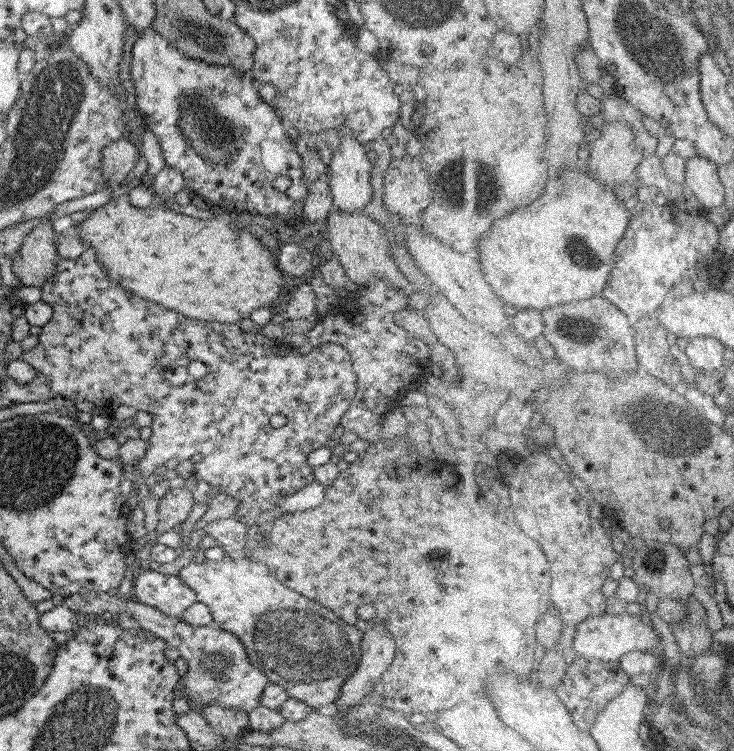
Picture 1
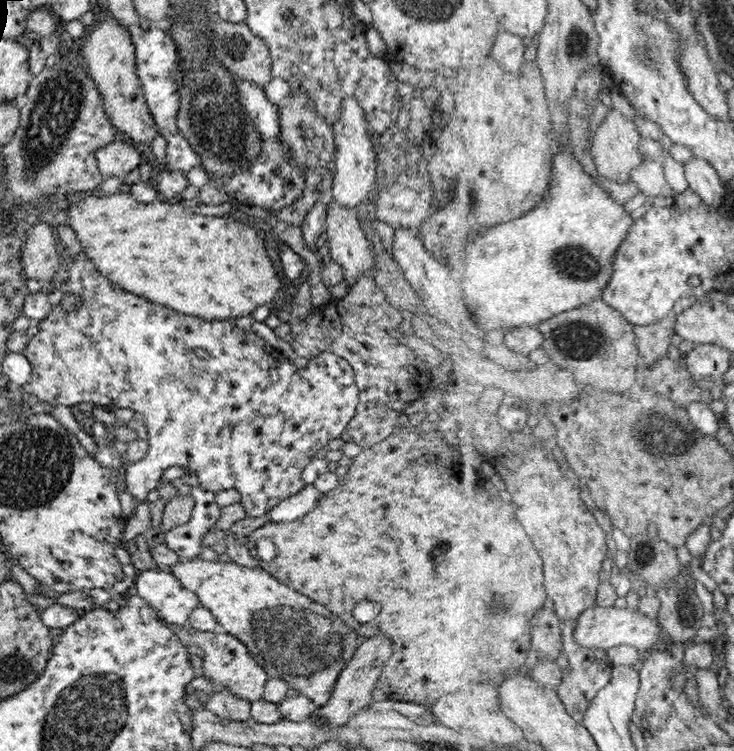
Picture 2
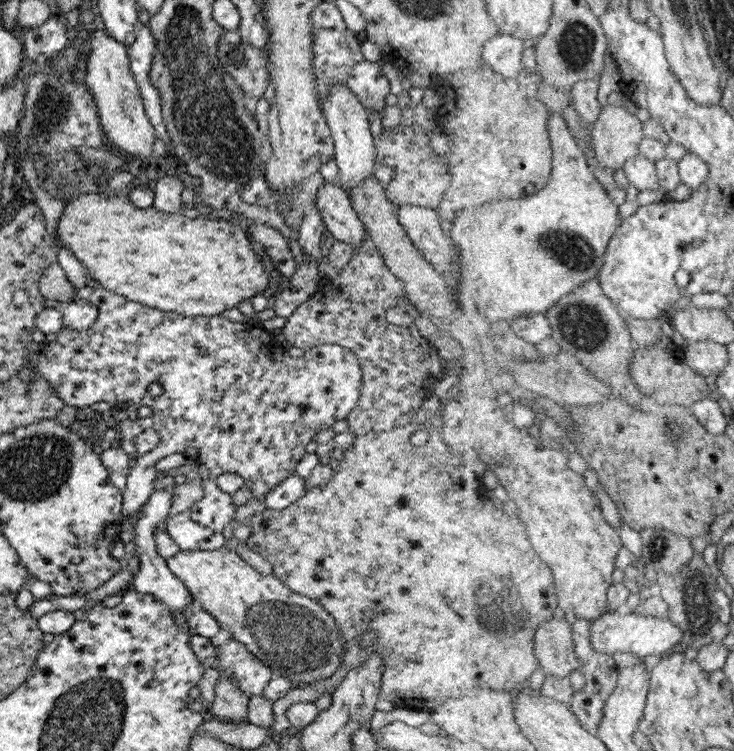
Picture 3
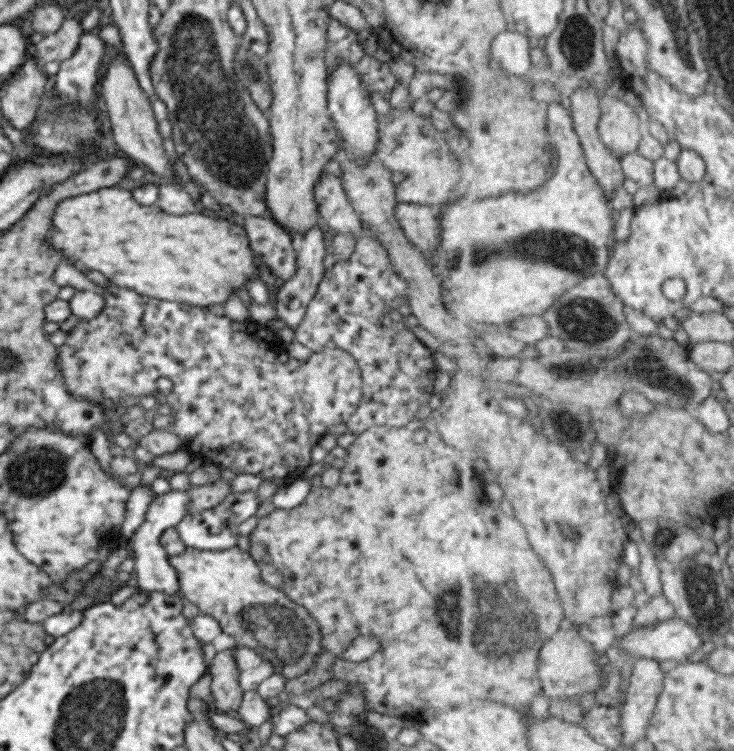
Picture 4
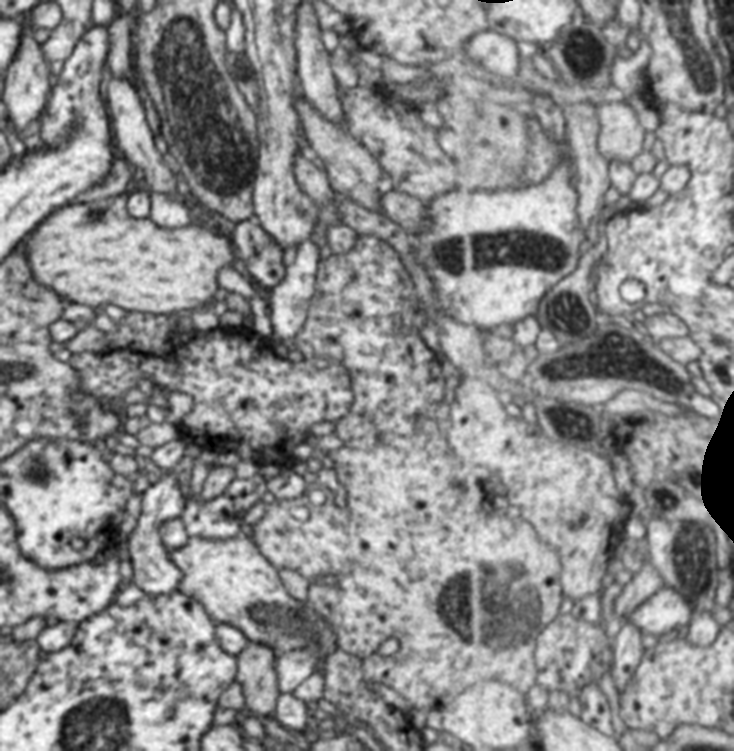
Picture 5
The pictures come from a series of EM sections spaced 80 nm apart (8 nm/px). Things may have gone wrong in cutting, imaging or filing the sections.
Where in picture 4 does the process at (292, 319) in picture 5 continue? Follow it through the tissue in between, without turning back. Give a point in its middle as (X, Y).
(291, 301)

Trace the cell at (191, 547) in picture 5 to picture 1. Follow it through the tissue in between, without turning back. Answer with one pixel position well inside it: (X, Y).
(309, 651)

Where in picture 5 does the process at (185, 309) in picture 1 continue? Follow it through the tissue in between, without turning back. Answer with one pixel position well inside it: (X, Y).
(91, 253)

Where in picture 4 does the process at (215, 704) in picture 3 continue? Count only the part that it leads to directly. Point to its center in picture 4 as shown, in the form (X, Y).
(225, 691)

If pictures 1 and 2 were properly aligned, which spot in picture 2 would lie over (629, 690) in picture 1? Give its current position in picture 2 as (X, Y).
(620, 682)

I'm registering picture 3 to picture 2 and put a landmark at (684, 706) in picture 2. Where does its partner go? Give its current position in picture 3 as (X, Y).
(695, 714)

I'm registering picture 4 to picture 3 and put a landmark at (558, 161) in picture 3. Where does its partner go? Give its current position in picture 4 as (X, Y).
(560, 160)

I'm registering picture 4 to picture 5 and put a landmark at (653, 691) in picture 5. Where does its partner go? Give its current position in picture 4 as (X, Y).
(677, 712)

